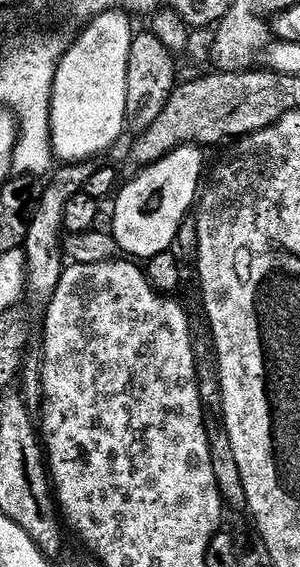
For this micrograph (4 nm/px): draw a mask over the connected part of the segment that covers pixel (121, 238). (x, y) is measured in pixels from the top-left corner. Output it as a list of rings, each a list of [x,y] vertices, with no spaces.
[[[196,144],[180,146],[154,165],[143,167],[137,178],[119,187],[114,198],[116,207],[112,210],[110,233],[116,239],[117,247],[128,253],[125,255],[129,259],[150,260],[159,254],[169,253],[172,245],[177,245],[180,228],[187,219],[184,217],[193,213],[202,190],[202,179],[206,174],[203,153],[205,151]]]

